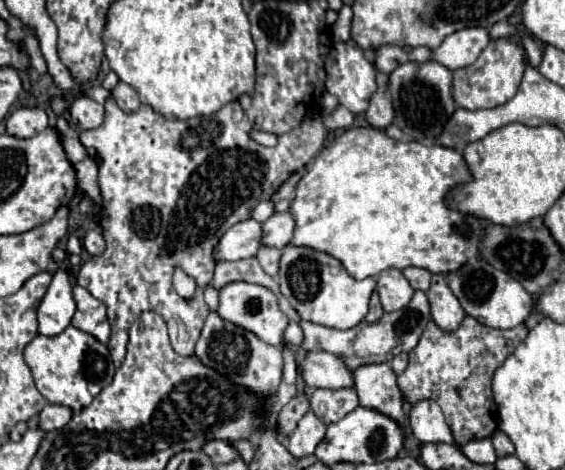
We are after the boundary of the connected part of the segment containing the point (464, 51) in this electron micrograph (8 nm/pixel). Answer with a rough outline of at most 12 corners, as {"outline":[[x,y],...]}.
{"outline":[[486,28],[444,38],[434,60],[450,70],[474,64],[488,46]]}

